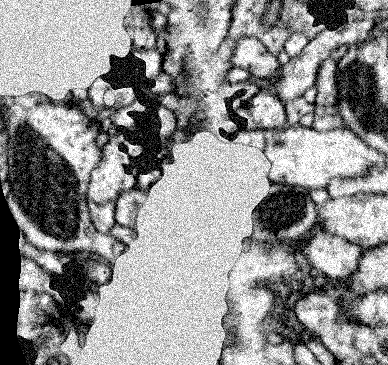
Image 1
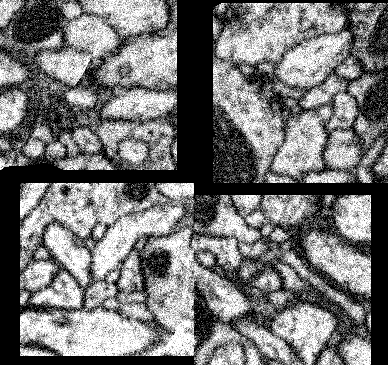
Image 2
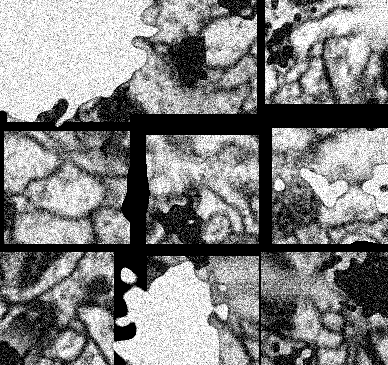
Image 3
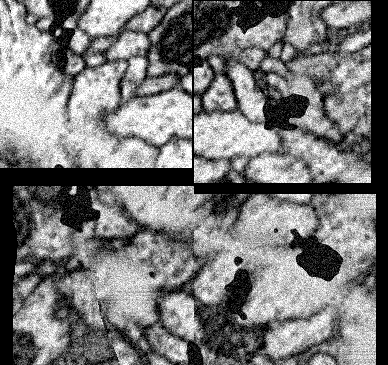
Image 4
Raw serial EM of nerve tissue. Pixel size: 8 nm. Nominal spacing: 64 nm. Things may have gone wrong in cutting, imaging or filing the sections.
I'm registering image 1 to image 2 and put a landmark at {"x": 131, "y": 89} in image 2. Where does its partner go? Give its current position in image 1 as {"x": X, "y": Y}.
{"x": 363, "y": 299}

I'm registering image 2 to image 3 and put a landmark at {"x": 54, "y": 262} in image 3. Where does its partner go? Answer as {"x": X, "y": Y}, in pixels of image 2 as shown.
{"x": 25, "y": 193}

